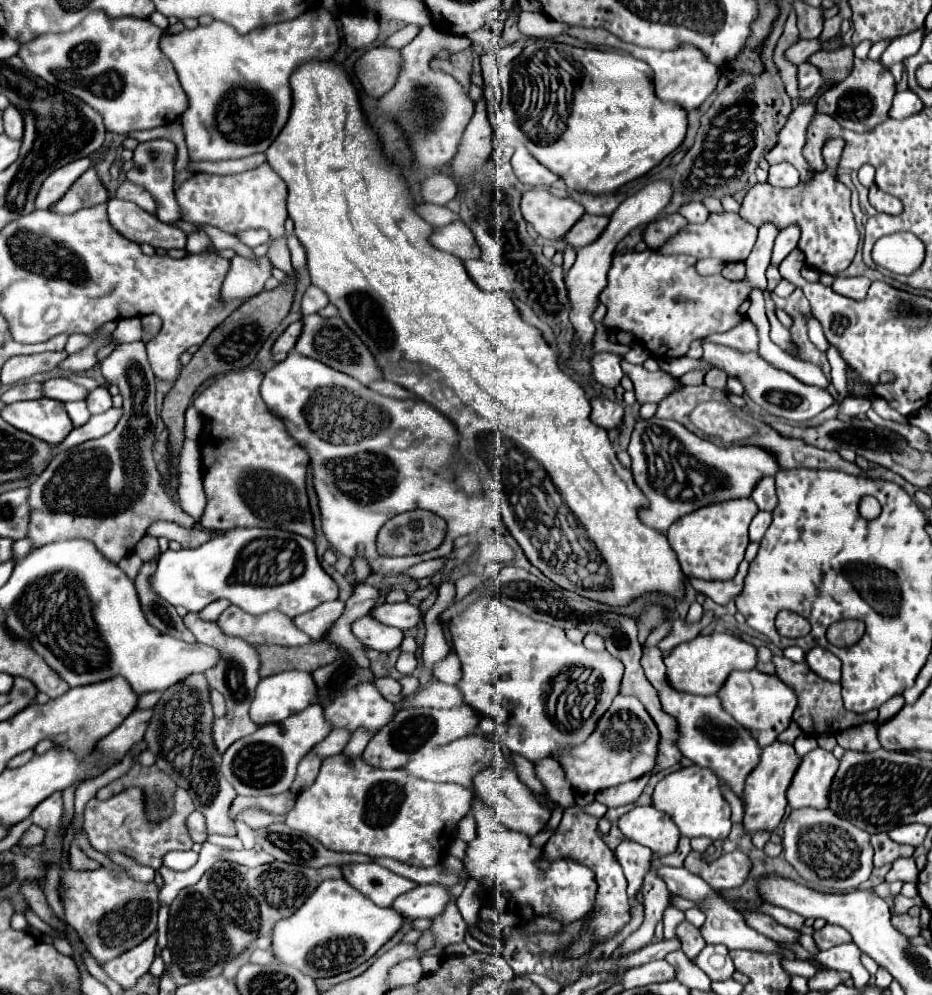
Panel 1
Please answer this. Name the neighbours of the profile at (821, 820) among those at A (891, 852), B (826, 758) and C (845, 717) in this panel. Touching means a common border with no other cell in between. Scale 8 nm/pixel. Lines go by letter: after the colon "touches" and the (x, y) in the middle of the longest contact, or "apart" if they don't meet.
A: touches (873, 850)
B: touches (810, 807)
C: apart

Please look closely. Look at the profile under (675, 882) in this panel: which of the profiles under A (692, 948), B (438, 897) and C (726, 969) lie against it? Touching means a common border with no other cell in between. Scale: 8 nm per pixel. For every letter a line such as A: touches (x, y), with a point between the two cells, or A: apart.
A: touches (702, 936)
B: apart
C: touches (719, 944)

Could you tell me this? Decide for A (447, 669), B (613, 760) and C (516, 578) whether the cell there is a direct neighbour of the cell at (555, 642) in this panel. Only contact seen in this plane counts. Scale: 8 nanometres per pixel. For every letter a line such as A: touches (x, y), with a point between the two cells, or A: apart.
A: touches (459, 665)
B: touches (592, 733)
C: touches (540, 620)

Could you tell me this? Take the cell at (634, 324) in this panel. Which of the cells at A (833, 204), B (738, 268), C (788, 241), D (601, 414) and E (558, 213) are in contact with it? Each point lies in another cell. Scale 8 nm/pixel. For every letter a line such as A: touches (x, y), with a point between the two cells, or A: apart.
A: touches (771, 225)
B: touches (733, 280)
C: touches (772, 247)
D: apart
E: apart

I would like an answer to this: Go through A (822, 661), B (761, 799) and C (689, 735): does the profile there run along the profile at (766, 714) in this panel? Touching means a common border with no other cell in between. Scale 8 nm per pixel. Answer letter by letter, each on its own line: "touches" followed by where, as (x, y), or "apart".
A: apart
B: touches (769, 744)
C: touches (738, 722)

